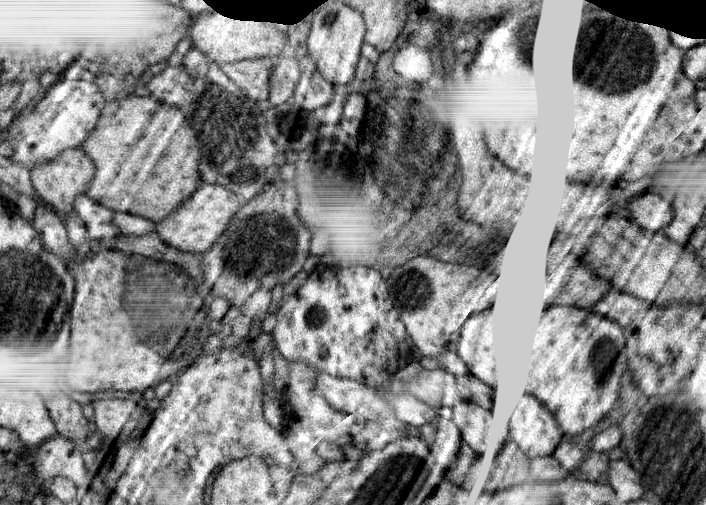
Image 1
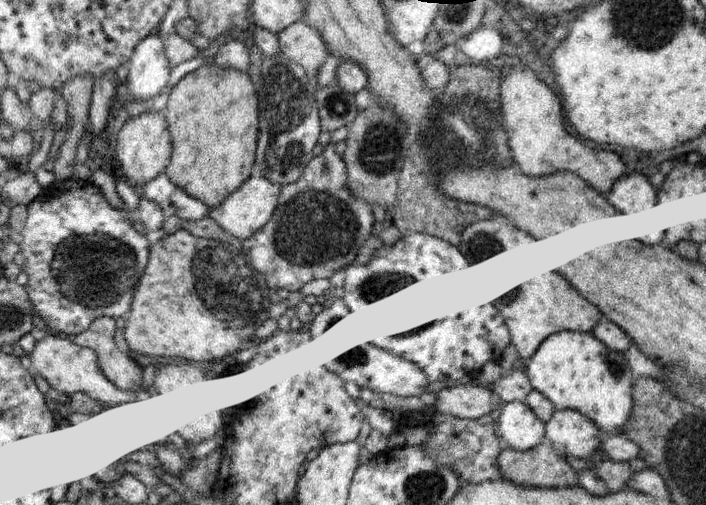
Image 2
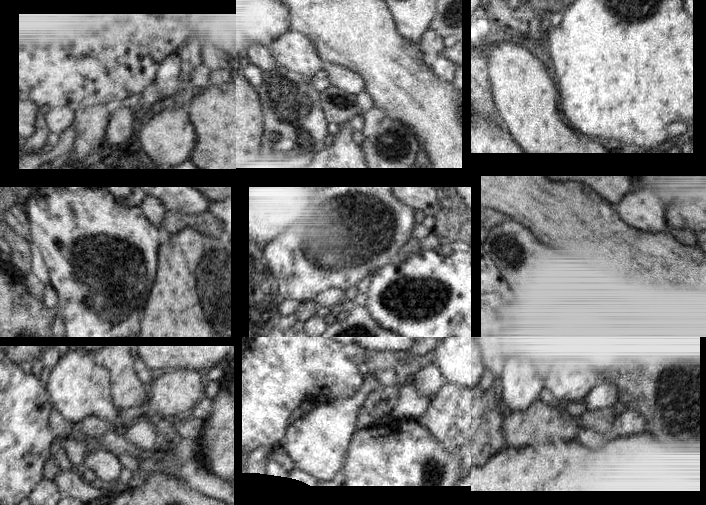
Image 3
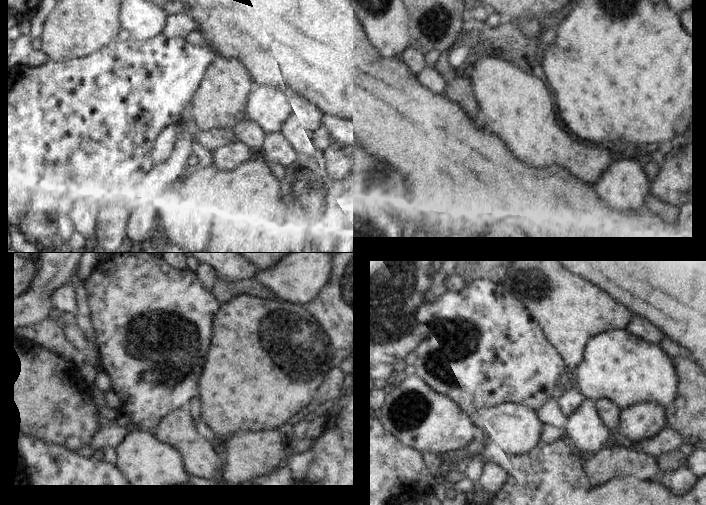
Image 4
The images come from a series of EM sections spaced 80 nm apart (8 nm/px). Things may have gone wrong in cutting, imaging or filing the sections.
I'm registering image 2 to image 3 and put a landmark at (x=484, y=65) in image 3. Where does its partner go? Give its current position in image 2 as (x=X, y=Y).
(x=490, y=80)

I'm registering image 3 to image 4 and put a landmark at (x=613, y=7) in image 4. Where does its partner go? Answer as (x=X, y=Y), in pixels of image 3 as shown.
(x=631, y=3)

